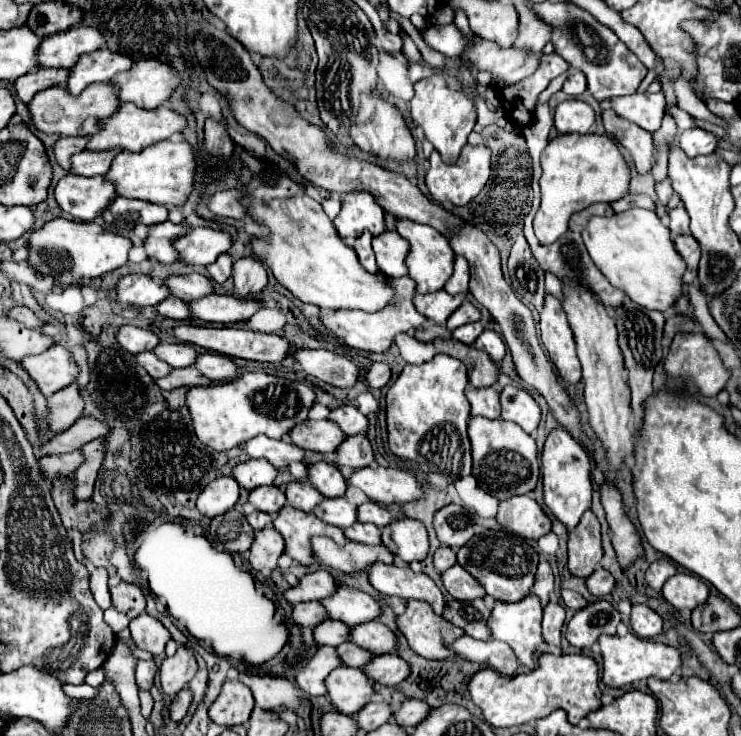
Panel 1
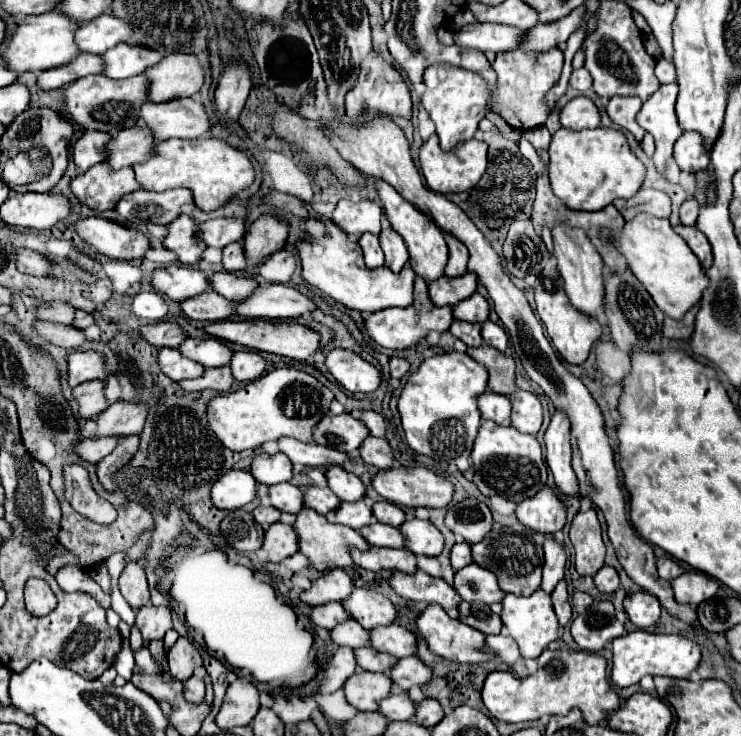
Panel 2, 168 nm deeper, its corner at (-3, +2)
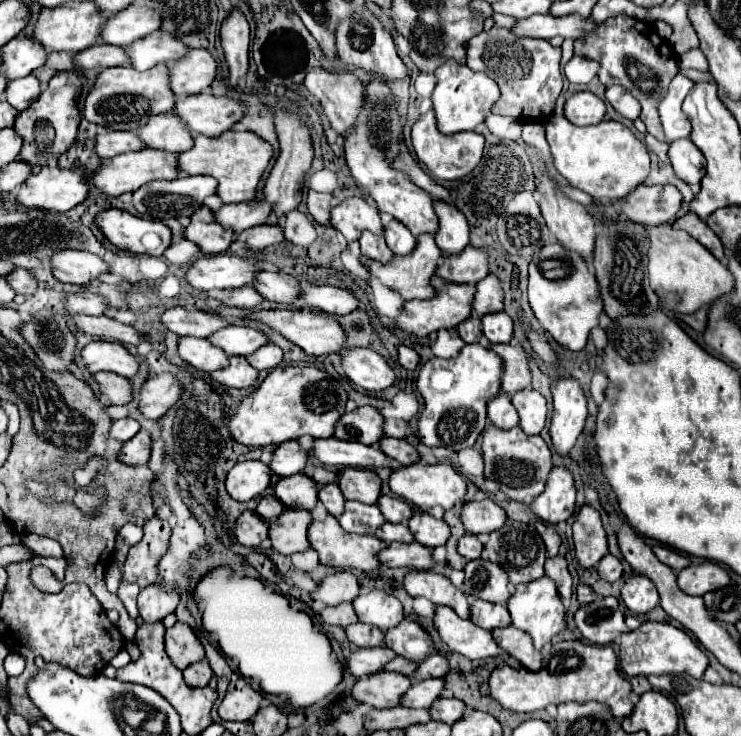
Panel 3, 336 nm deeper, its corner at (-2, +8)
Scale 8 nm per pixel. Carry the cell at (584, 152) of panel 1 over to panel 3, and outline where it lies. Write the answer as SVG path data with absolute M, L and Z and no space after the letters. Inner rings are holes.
M550 116L544 120L544 126L554 166L574 188L600 200L616 200L630 194L648 178L650 152L628 126L614 120L604 120L602 124L584 128L574 126L564 116Z

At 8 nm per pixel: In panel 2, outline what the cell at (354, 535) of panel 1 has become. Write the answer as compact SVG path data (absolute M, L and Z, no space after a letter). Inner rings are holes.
M373 522L365 528L359 530L359 534L371 544L371 546L383 546L383 548L403 548L405 540L399 532L399 528L381 524L381 522Z

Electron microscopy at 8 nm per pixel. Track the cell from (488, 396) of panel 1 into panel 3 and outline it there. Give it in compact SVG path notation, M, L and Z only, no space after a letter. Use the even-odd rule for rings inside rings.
M498 394L496 398L492 398L488 402L488 418L494 426L498 426L500 430L510 430L510 428L516 428L520 418L518 418L518 412L514 410L512 402L508 396L504 394Z

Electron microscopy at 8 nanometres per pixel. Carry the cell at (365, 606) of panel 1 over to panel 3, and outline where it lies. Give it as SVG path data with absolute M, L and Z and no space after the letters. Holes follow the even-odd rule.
M366 590L352 602L360 622L378 626L380 630L390 630L404 620L402 604L384 590Z

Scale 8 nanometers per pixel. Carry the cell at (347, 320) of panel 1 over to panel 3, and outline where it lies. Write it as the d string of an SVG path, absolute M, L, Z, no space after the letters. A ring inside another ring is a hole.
M434 276L432 282L434 282L434 288L438 290L438 294L430 300L408 300L402 314L396 318L396 324L402 330L406 330L408 334L428 336L430 332L436 332L440 328L454 328L472 316L472 300L476 294L476 286L446 282L440 276Z

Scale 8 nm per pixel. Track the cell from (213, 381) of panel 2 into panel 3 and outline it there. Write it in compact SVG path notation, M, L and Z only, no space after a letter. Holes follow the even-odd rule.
M232 356L226 370L216 370L210 376L230 388L250 388L258 380L258 370L244 356Z

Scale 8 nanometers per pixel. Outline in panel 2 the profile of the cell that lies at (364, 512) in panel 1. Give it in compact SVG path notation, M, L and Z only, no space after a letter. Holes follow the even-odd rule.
M385 500L373 504L373 516L377 522L389 524L389 526L401 526L405 520L403 510L391 502L385 502Z

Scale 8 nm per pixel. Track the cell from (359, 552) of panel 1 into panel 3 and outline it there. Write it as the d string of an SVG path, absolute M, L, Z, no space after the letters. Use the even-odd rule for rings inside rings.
M392 542L380 552L382 564L390 568L410 568L410 570L430 570L434 566L432 550L418 542Z

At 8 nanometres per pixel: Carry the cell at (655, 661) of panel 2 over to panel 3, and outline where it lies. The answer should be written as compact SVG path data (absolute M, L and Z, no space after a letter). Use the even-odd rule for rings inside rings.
M644 622L640 628L622 634L620 642L620 666L622 672L632 676L650 676L650 674L690 674L702 678L708 668L708 656L702 648L680 628L674 628L668 622Z

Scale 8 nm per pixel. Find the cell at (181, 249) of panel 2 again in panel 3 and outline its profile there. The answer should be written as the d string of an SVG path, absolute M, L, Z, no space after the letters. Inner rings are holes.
M202 206L198 214L194 214L190 226L186 228L186 238L196 242L204 254L222 254L234 242L236 232L224 226L218 226L214 212L208 206Z

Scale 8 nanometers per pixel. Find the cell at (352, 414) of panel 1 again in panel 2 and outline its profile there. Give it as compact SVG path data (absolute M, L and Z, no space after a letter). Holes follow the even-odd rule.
M361 410L361 418L359 418L367 428L371 436L383 438L385 436L385 420L381 414L373 412L373 410Z

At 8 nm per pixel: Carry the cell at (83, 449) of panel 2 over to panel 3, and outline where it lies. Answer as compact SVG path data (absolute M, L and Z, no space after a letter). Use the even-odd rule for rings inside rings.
M122 418L122 420L116 420L116 422L114 422L114 426L112 426L112 436L118 438L118 440L122 440L122 442L126 442L126 440L134 438L140 428L142 428L142 426L140 426L138 420L134 420L134 418Z

